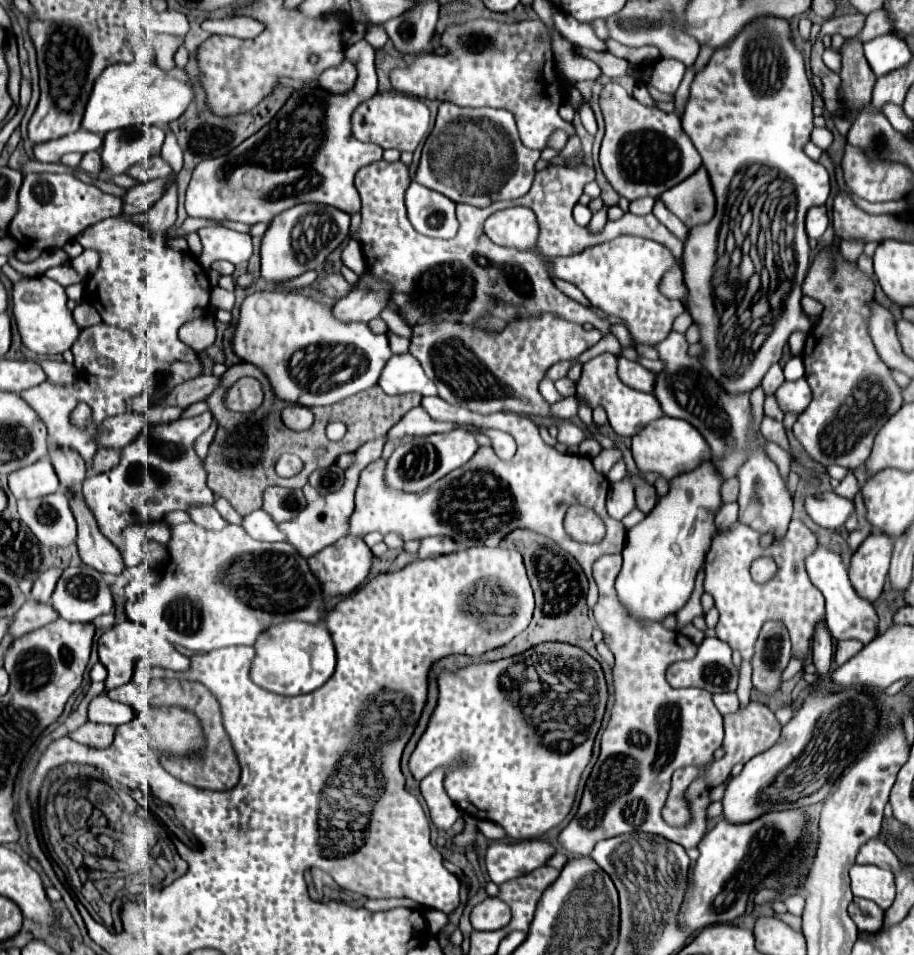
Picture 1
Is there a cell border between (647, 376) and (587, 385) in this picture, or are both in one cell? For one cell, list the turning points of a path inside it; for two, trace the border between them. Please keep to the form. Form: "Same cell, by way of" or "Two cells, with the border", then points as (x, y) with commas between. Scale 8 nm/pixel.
Two cells, with the border (617, 357), (617, 373), (620, 377), (620, 380), (624, 384), (626, 384), (626, 386), (634, 388), (634, 390), (653, 393)

